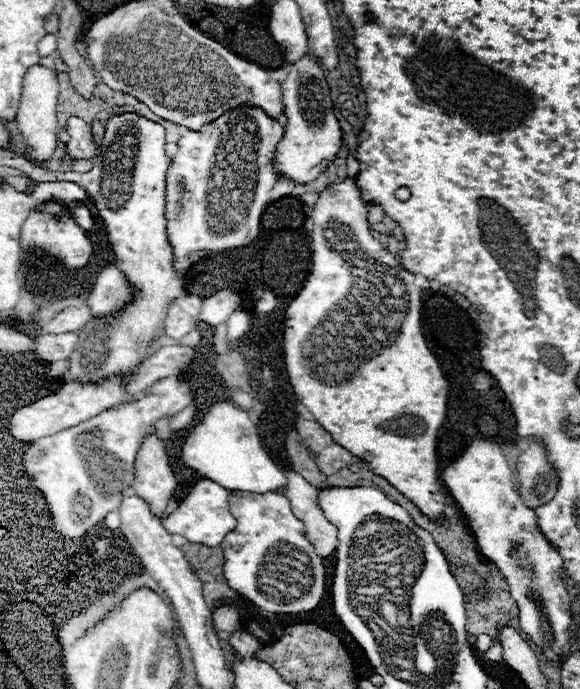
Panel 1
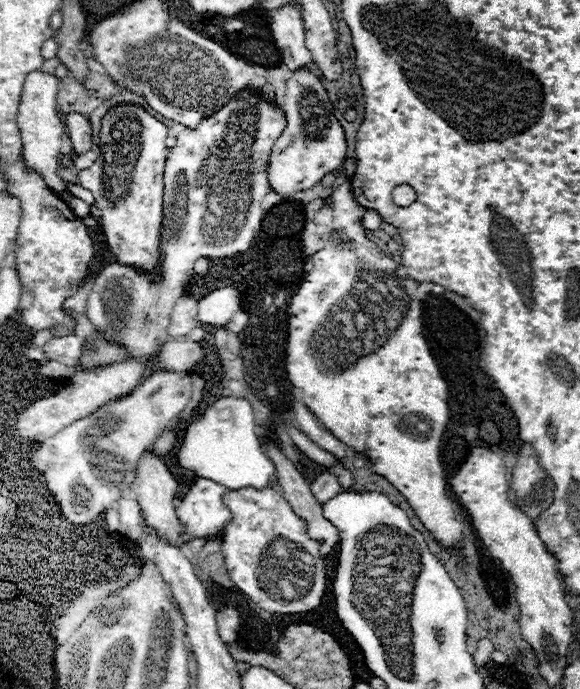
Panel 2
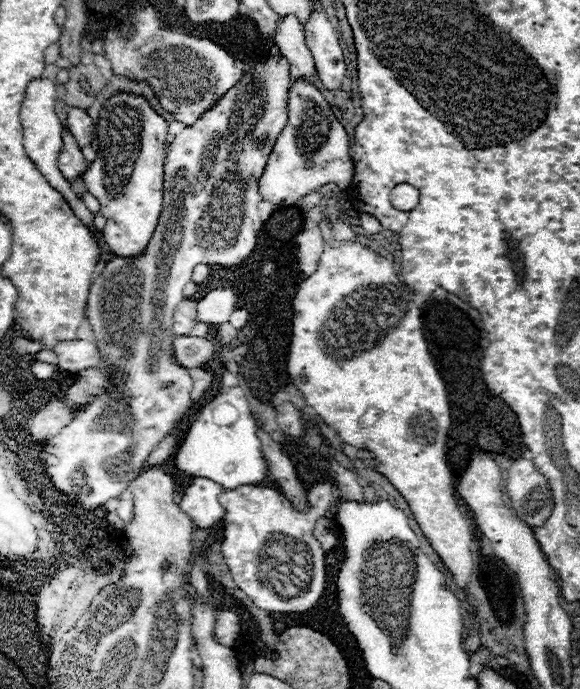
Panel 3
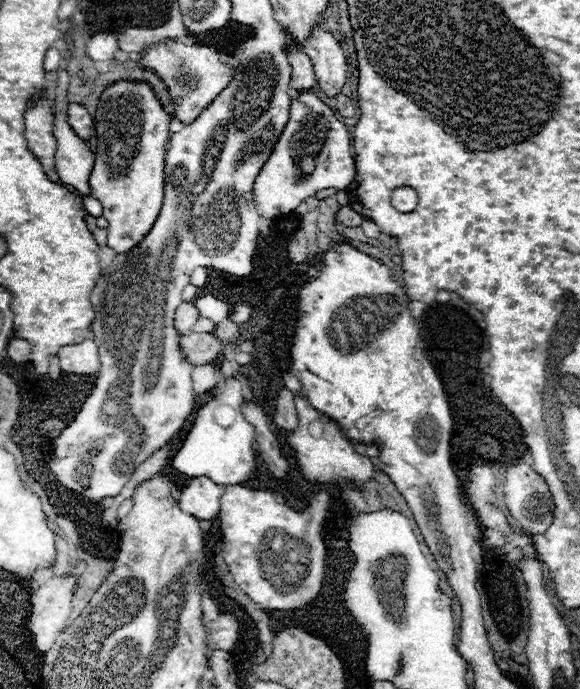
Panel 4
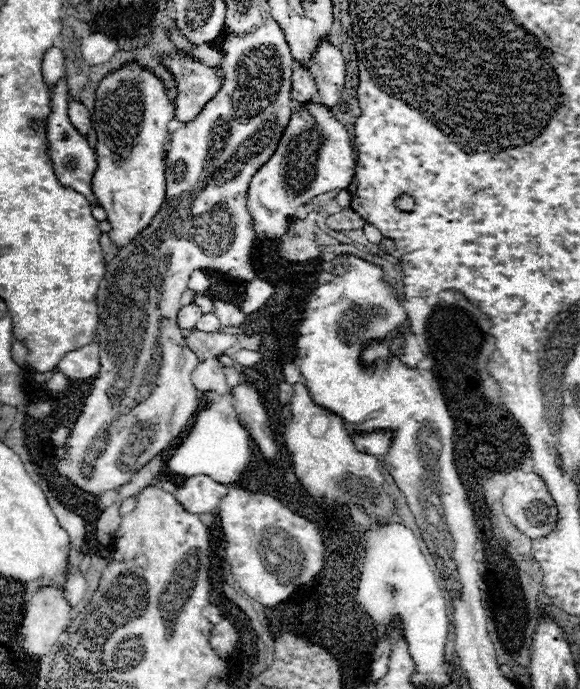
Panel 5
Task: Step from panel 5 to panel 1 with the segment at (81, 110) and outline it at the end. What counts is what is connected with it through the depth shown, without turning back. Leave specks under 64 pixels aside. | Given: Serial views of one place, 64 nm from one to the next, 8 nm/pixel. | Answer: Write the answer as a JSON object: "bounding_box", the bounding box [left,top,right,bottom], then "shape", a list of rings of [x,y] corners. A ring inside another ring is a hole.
{"bounding_box":[66,116,96,160],"shape":[[[70,116],[68,124],[66,124],[66,132],[70,136],[70,140],[66,144],[68,158],[80,160],[80,158],[92,158],[96,154],[96,144],[92,140],[92,130],[82,118]]]}

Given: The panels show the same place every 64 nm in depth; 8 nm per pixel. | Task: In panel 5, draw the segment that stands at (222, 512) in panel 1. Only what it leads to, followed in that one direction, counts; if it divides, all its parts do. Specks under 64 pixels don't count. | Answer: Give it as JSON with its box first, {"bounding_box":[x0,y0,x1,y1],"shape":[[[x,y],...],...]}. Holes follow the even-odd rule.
{"bounding_box":[174,476,228,514],"shape":[[[209,476],[186,478],[174,492],[176,500],[192,514],[216,512],[222,497],[228,493],[228,485],[218,483]]]}

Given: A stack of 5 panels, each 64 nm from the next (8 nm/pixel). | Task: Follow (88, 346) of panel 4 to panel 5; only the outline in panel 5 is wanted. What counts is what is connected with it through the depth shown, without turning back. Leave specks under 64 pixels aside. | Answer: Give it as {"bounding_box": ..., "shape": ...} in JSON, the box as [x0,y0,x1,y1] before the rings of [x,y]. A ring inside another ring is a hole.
{"bounding_box":[58,344,100,380],"shape":[[[88,344],[80,350],[68,352],[60,364],[58,370],[62,374],[66,374],[68,378],[74,380],[86,380],[86,378],[94,378],[100,372],[100,356],[98,356],[98,344]]]}

